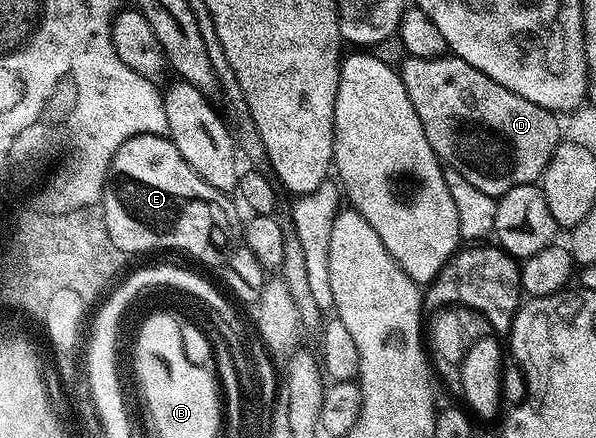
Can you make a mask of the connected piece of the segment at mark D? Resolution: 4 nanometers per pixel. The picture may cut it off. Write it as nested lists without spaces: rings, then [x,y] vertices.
[[[447,54],[435,60],[406,56],[403,61],[400,75],[404,90],[408,90],[408,102],[412,102],[412,110],[416,110],[416,118],[420,118],[432,150],[445,167],[464,174],[476,190],[484,190],[484,194],[495,198],[516,186],[541,181],[542,171],[560,143],[555,113],[536,106],[536,102],[528,102],[528,98],[520,98],[520,94],[500,86],[500,82],[492,82],[488,74],[476,70],[476,66],[468,66],[459,56]]]

